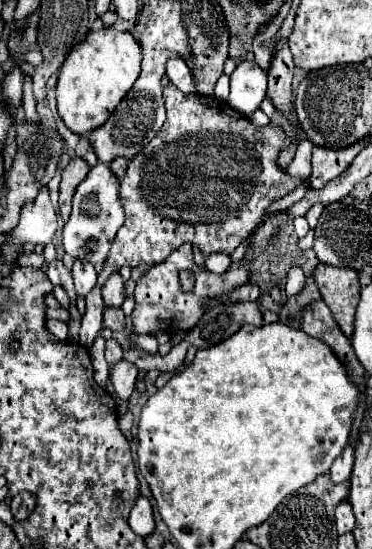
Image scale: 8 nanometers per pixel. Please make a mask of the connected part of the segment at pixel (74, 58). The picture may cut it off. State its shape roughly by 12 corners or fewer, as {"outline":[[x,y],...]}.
{"outline":[[90,31],[60,67],[66,127],[100,127],[132,89],[142,47]]}

